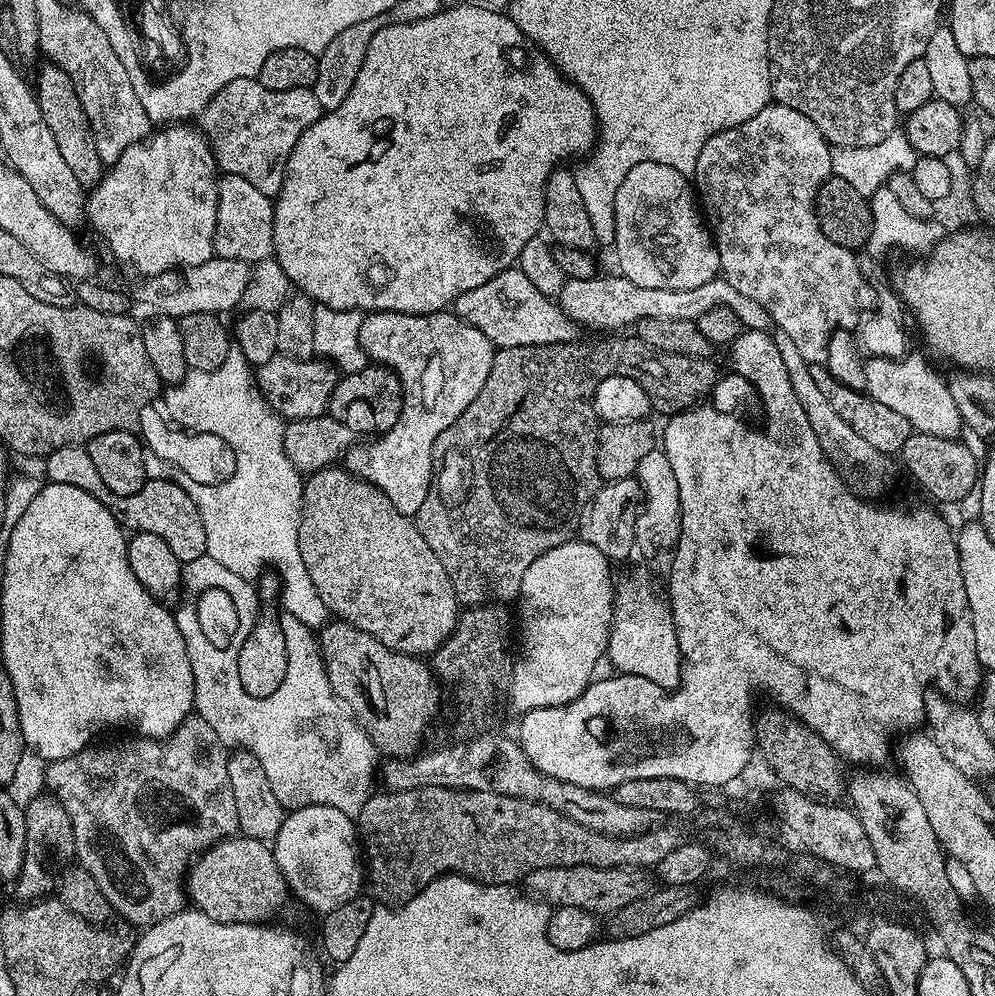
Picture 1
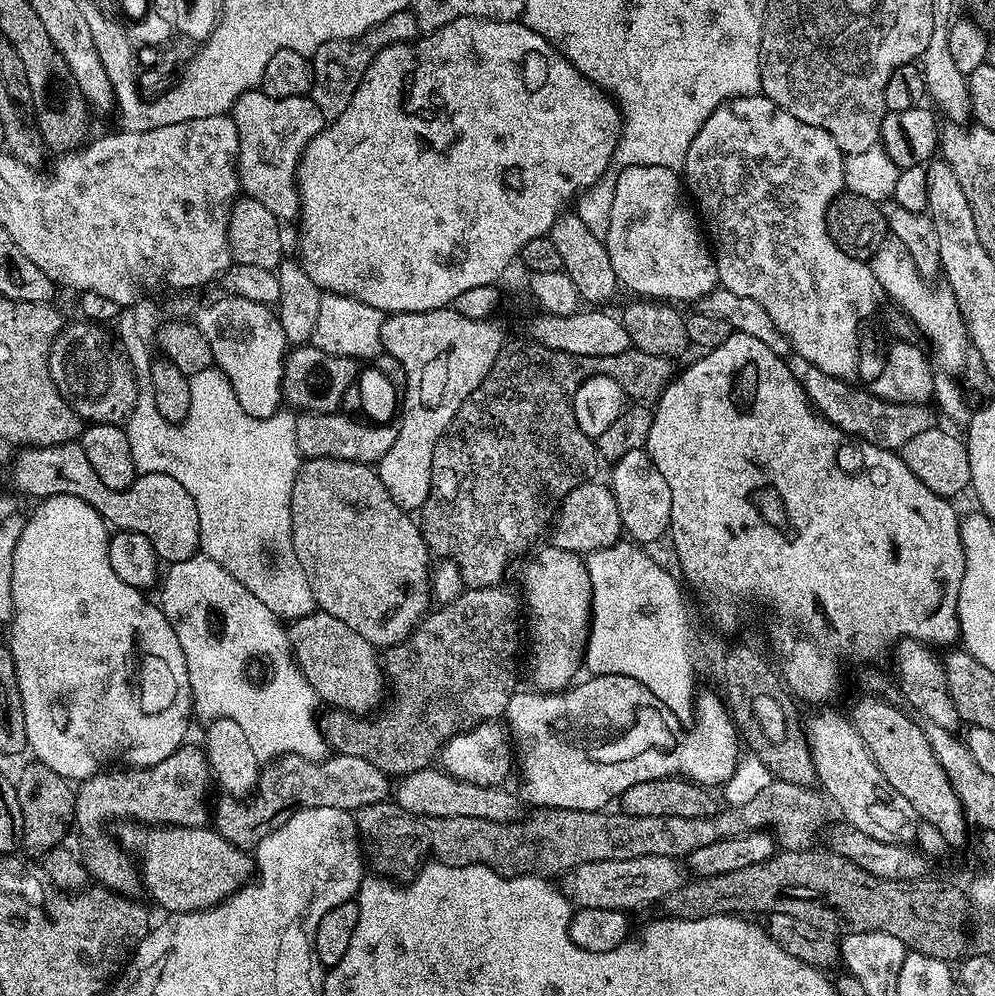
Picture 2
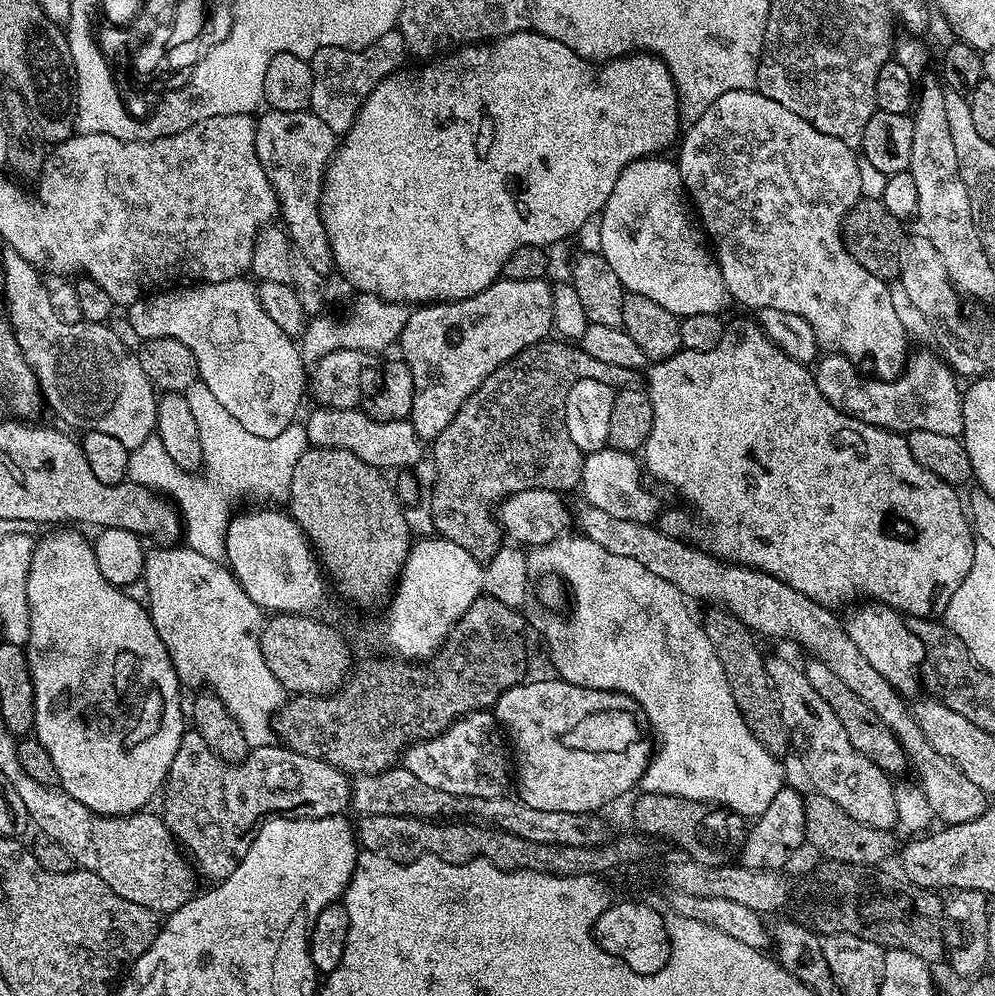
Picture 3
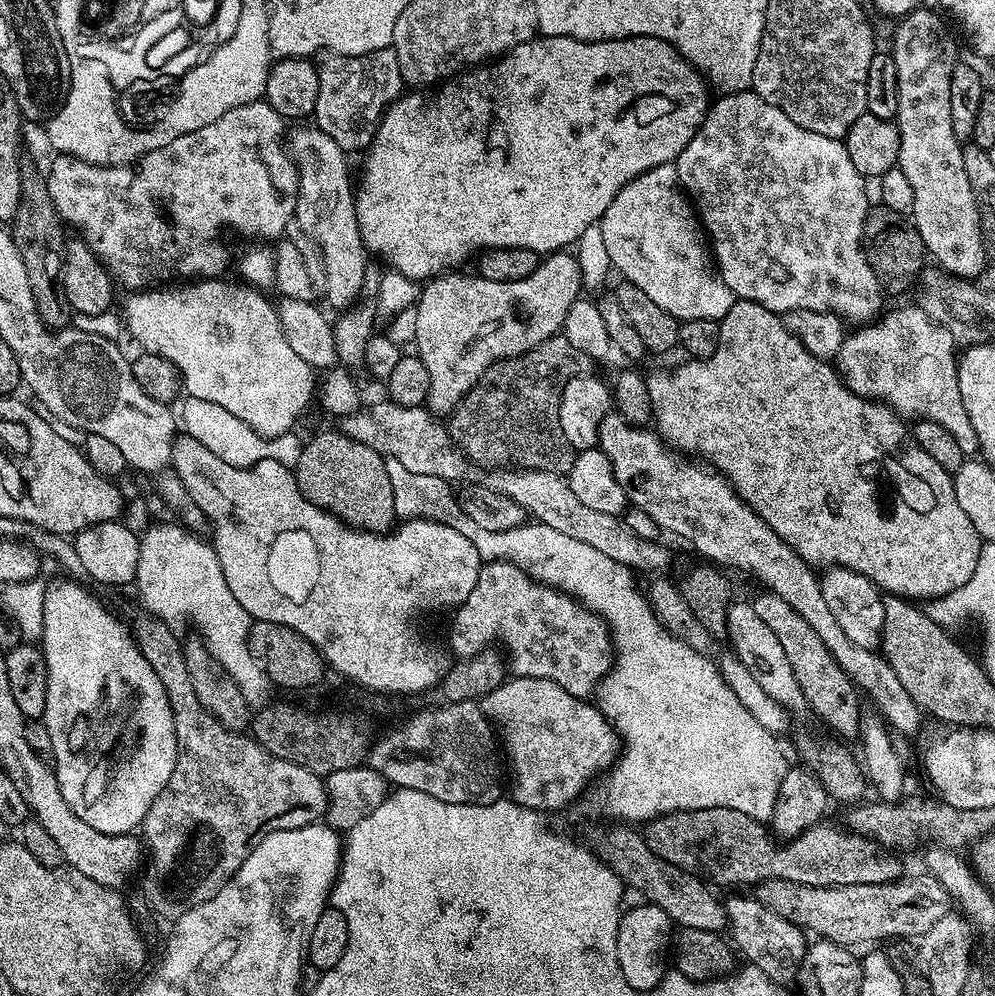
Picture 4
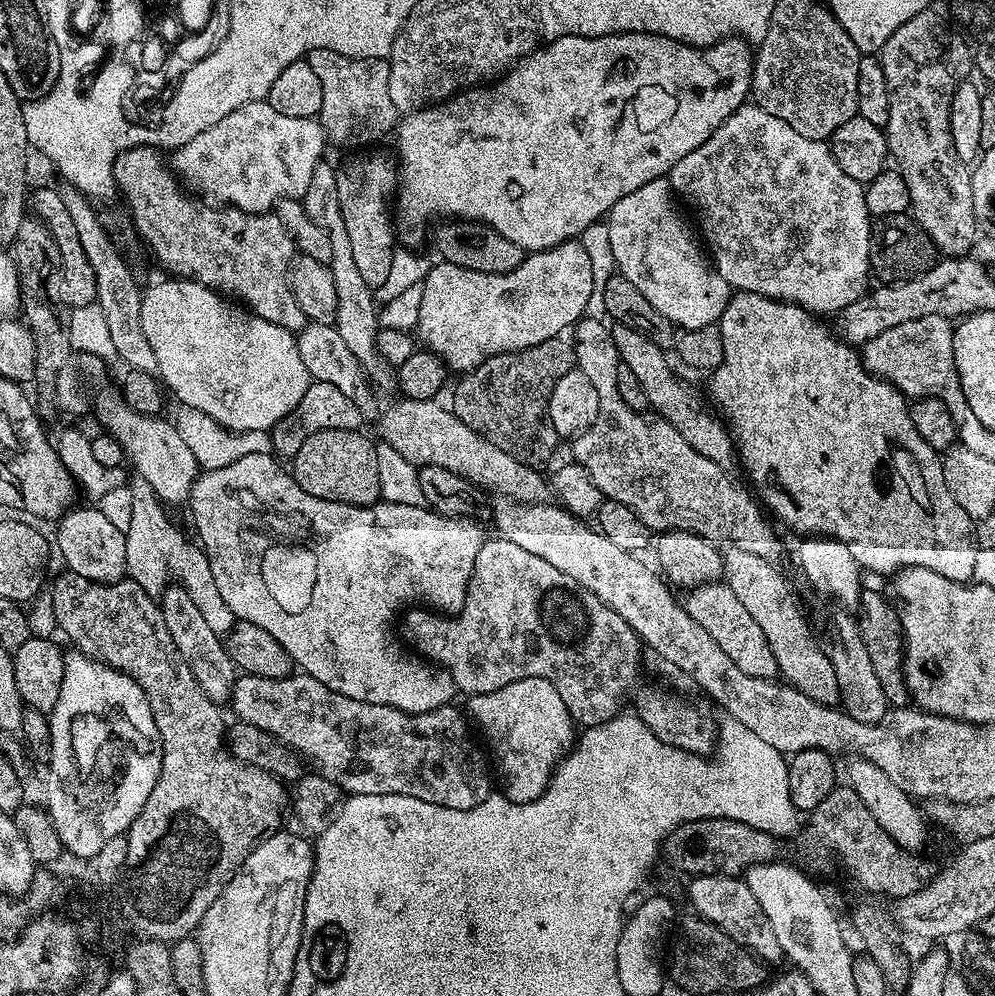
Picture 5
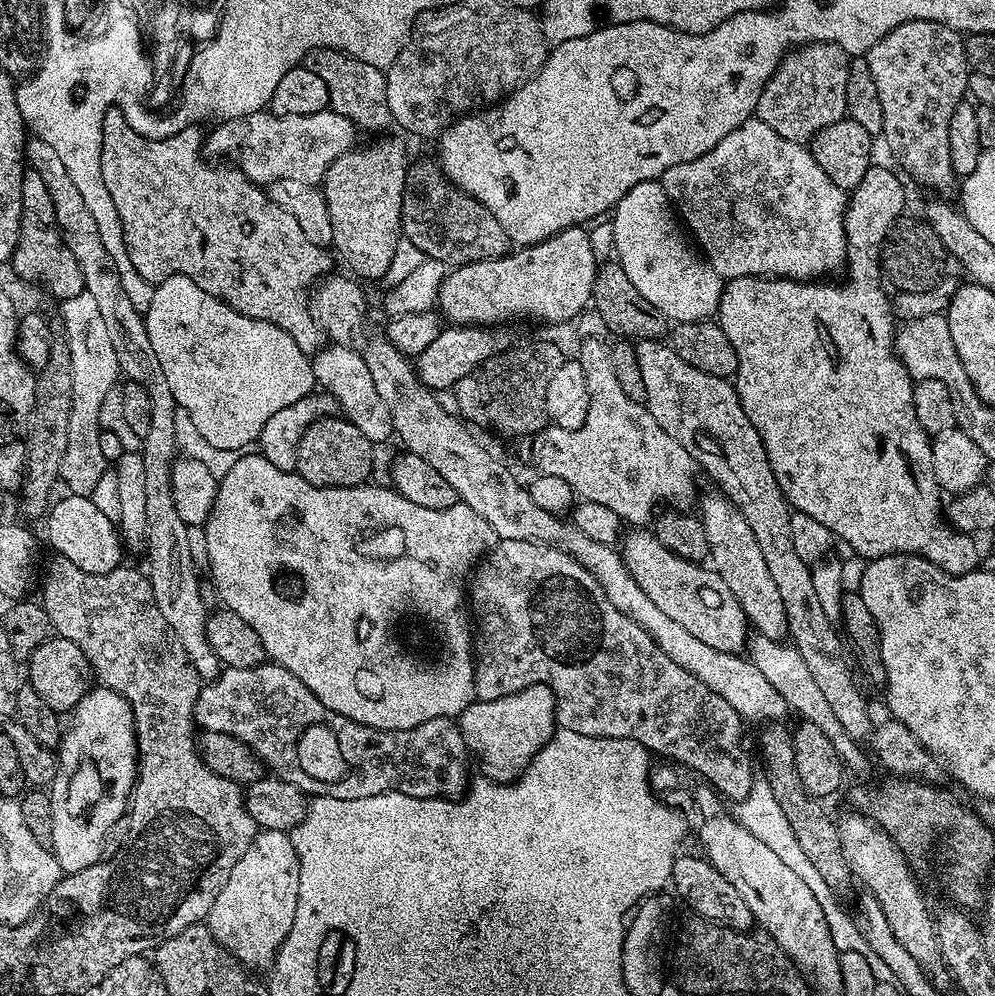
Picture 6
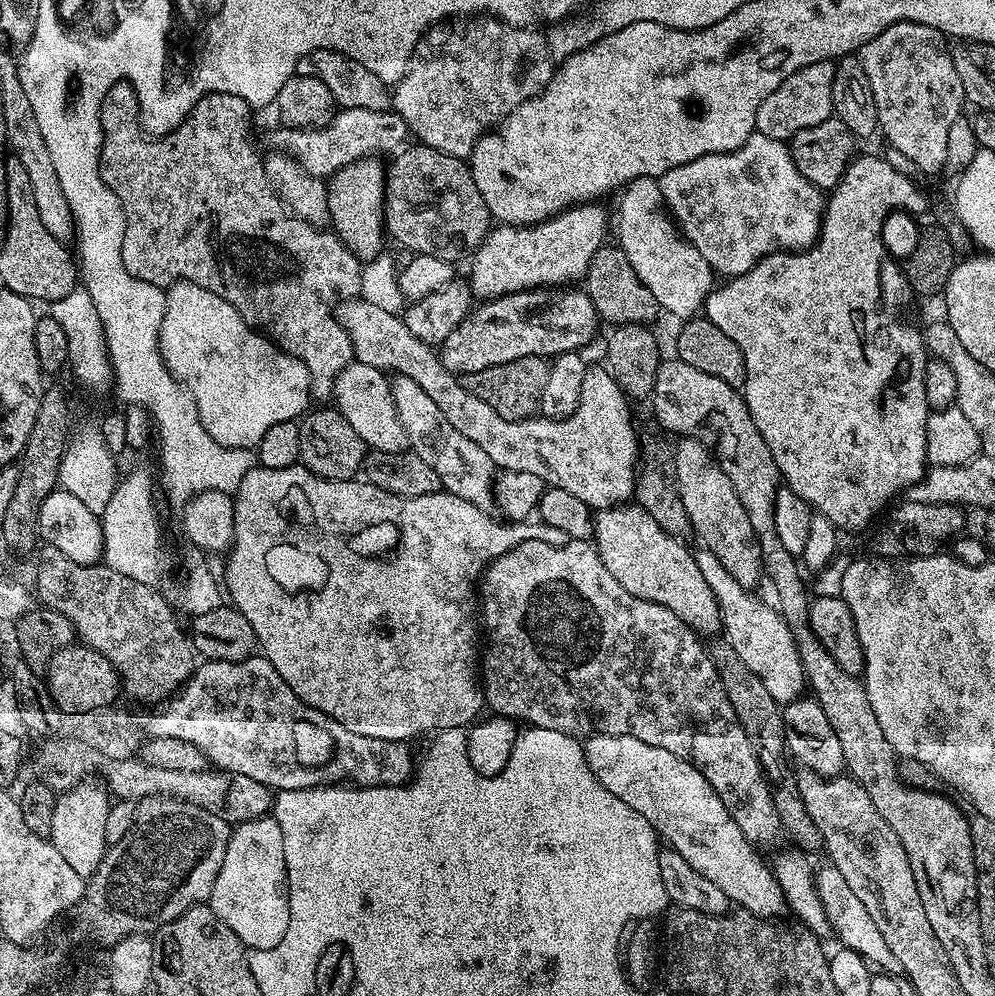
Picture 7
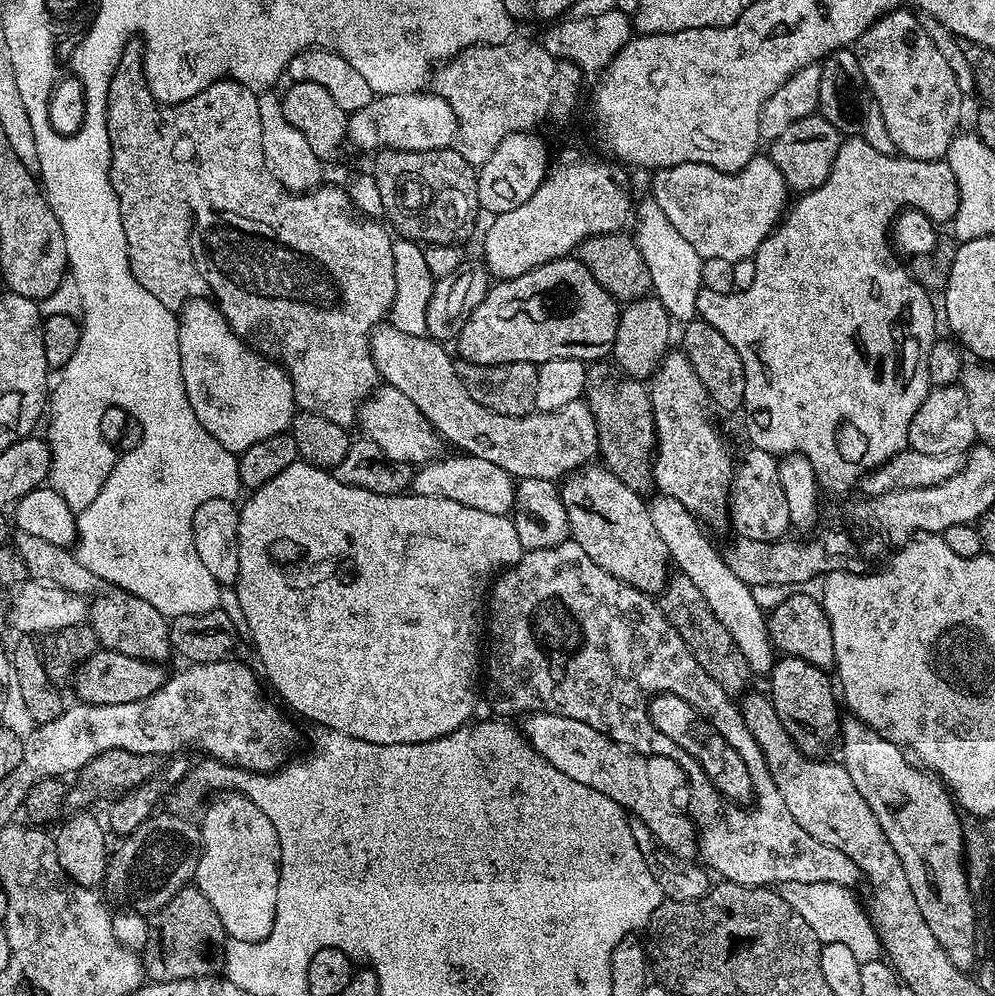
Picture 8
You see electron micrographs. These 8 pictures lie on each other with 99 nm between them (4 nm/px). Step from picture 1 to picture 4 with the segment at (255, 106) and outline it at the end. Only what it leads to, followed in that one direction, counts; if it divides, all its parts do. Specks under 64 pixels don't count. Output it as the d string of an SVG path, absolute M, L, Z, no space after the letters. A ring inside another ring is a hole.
M296 126L293 130L291 129L290 135L286 140L286 147L288 150L288 155L291 156L292 161L296 164L296 173L300 179L300 185L298 186L298 194L300 197L296 200L296 214L294 217L295 224L305 232L308 237L312 239L312 243L315 244L316 249L320 252L320 260L324 263L324 269L326 270L326 286L322 289L322 296L328 299L328 304L332 308L338 308L337 310L347 310L351 309L353 305L361 299L362 293L364 291L363 280L366 278L366 274L370 269L370 253L367 248L364 247L362 242L362 234L358 230L358 218L356 217L356 198L354 195L354 182L348 178L348 160L349 157L342 150L342 146L338 146L338 142L334 142L334 138L330 138L330 134L323 132L321 128L315 126L309 126L309 128L300 128L304 126Z

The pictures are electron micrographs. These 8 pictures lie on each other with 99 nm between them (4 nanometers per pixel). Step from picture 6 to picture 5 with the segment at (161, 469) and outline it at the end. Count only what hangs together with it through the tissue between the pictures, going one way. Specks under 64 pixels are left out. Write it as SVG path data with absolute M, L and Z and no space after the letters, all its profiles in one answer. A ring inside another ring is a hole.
M71 186L63 189L62 202L66 202L66 210L69 211L78 238L82 241L82 250L86 250L86 258L89 259L90 266L94 266L94 274L98 282L98 303L102 308L103 317L106 318L117 357L120 360L124 359L128 368L155 373L154 350L142 330L142 284L136 281L136 276L128 269L119 246L112 241L111 234L104 229L104 224L96 213L97 205L79 189ZM169 583L159 597L158 603L162 610L162 618L166 618L166 630L170 630L170 638L174 638L186 666L190 666L194 678L198 678L198 686L202 686L202 694L206 694L206 698L210 698L215 704L227 705L232 699L232 691L238 679L238 669L230 658L221 633L210 630L202 610L198 610L194 598L190 598L188 591L180 584Z

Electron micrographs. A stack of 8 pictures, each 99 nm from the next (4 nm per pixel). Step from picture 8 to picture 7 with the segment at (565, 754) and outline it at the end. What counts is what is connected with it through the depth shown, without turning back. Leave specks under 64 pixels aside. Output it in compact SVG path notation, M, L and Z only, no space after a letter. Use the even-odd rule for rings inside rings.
M594 735L584 740L583 746L588 769L595 774L598 782L602 782L602 786L606 786L614 798L622 798L630 810L638 810L638 814L642 814L642 818L646 818L646 822L650 822L650 826L656 829L657 837L667 847L682 854L682 858L686 858L686 862L690 862L698 874L715 882L736 908L744 908L756 916L769 918L779 917L779 912L785 911L784 891L776 881L775 871L756 853L759 851L744 836L737 822L734 822L714 786L710 786L707 778L692 763L678 758L678 754L670 754L670 750L650 746L639 738L629 736Z

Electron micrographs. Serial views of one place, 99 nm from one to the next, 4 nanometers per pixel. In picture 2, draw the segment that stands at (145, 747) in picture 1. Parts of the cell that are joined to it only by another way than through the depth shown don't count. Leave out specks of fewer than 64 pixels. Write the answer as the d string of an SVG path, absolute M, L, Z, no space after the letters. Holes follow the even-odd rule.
M188 742L174 754L170 754L170 758L158 762L153 768L112 771L116 770L101 770L75 789L74 824L77 829L80 827L80 832L84 835L82 859L88 867L89 877L101 888L136 898L142 892L139 871L133 865L132 868L128 865L129 857L119 847L111 848L108 845L100 827L107 820L177 828L198 828L207 825L210 820L210 804L207 804L208 784L210 785L208 755L204 753L203 747L196 745L195 748Z

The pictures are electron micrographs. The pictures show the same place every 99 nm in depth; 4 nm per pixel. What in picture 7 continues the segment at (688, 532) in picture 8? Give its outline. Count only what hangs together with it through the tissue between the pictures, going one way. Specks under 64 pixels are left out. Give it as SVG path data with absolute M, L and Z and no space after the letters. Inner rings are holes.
M700 550L695 553L695 557L698 570L702 570L702 578L706 578L710 590L714 590L714 594L718 598L722 632L723 635L728 635L725 636L726 643L732 647L734 654L738 654L738 658L742 658L742 662L746 662L746 666L750 666L750 670L754 670L754 674L762 682L762 686L766 686L766 690L770 690L770 698L774 698L777 704L783 706L790 703L791 700L799 700L801 696L805 695L806 681L804 667L796 649L796 640L792 636L788 623L780 617L779 611L771 603L763 604L755 596L755 591L738 586L738 582L734 582L734 577L726 571L726 566L722 566L722 562L718 562L718 558L714 558L714 554Z

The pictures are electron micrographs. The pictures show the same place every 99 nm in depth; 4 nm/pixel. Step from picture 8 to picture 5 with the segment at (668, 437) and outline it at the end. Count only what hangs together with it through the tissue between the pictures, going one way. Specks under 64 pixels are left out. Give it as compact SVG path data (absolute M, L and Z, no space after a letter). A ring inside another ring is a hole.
M728 546L723 549L723 554L723 583L734 590L734 595L741 600L742 606L746 606L750 618L754 618L762 634L766 634L777 673L793 688L806 694L806 698L814 698L814 702L819 704L839 705L838 674L834 674L832 657L825 649L823 652L819 642L812 637L812 628L803 610L796 605L796 596L787 578L776 569L777 565L773 561L758 558L758 554L750 554L750 550Z

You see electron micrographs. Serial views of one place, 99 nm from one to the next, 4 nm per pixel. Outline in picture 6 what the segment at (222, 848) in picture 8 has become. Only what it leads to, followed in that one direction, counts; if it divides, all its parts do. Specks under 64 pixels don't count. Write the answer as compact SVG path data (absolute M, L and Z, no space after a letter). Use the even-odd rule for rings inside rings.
M260 830L250 842L250 850L238 858L230 870L226 886L214 898L207 926L214 938L245 968L267 969L294 925L298 903L298 854L287 832Z

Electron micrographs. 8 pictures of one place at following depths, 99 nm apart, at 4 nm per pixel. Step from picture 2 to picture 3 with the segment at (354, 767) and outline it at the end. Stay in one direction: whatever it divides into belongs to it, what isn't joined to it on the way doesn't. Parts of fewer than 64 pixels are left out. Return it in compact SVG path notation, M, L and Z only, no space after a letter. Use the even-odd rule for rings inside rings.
M193 731L190 738L178 746L177 763L170 766L167 781L162 789L164 824L172 831L172 837L190 857L197 873L206 875L212 882L225 880L242 862L246 850L256 837L256 829L273 816L285 816L291 820L309 820L341 815L352 803L352 783L349 773L338 770L318 758L306 758L306 754L291 752L283 746L253 748L243 760L223 760L202 738Z

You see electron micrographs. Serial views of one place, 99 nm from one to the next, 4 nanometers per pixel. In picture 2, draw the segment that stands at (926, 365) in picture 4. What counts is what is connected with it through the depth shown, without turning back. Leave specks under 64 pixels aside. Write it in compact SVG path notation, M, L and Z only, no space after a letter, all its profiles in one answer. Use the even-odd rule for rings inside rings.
M804 364L801 369L798 372L798 379L812 407L825 420L853 438L898 450L906 442L910 442L910 438L922 434L922 430L930 430L937 423L937 413L927 403L900 404L898 401L880 400L872 395L871 391L860 386L855 388L855 383L826 374L812 364Z

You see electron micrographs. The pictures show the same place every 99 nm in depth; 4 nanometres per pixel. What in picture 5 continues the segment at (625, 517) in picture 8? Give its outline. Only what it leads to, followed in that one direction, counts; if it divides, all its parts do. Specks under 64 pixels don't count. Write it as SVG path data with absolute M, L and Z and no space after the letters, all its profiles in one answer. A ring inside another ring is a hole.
M721 582L698 586L685 596L688 597L683 597L682 603L690 618L694 618L694 622L698 622L698 626L702 626L702 630L706 630L706 634L710 634L710 638L714 638L718 646L722 646L723 652L734 661L738 670L743 670L754 678L777 679L774 654L770 651L770 642L766 642L766 634L762 634L758 622L750 618L746 606L742 606L741 600L734 595L734 590L730 590L728 584Z

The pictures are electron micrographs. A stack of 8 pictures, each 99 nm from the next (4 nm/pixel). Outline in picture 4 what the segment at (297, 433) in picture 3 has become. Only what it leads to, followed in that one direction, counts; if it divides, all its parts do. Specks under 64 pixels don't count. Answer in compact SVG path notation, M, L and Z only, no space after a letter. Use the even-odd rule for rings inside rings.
M188 396L185 404L178 408L178 420L182 425L183 431L189 436L198 438L210 454L222 458L222 462L230 462L230 466L235 468L251 468L252 465L262 462L263 460L277 460L283 464L295 465L296 459L300 457L302 440L296 437L295 431L284 432L280 436L265 438L258 436L254 429L248 428L246 422L234 418L222 406L202 402L202 398Z

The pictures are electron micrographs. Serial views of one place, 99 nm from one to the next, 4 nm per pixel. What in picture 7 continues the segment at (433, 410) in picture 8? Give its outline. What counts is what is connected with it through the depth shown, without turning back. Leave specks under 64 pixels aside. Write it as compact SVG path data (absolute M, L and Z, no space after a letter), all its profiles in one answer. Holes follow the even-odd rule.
M361 298L341 303L335 313L336 321L350 338L353 357L359 363L374 366L385 374L409 376L411 381L418 382L438 405L438 410L446 414L446 422L466 434L470 442L482 446L497 469L538 474L545 485L574 494L592 510L614 508L633 499L642 444L638 436L636 440L636 428L632 425L633 405L607 367L588 367L586 378L582 378L582 398L578 398L574 414L566 419L507 420L460 385L456 373L442 366L439 351L431 344L418 342L418 338L406 330L399 315L386 313Z

